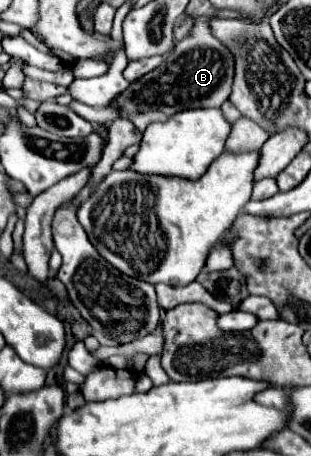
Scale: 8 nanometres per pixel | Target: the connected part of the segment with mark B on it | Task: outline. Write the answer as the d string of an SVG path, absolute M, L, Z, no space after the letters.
M195 17L191 35L175 43L173 51L157 69L139 77L135 83L129 83L129 87L113 103L121 111L121 117L143 111L163 111L165 115L175 115L187 109L221 107L229 99L235 77L235 57L227 51L227 45L219 43L219 39L211 35L211 19L215 17Z

